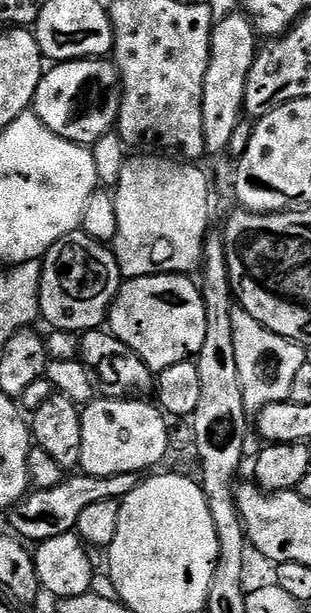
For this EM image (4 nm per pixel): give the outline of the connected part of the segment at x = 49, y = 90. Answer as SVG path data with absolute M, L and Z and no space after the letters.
M107 57L79 58L76 62L61 62L45 69L36 89L34 113L50 132L90 148L102 136L117 129L123 95L124 82L114 61Z

